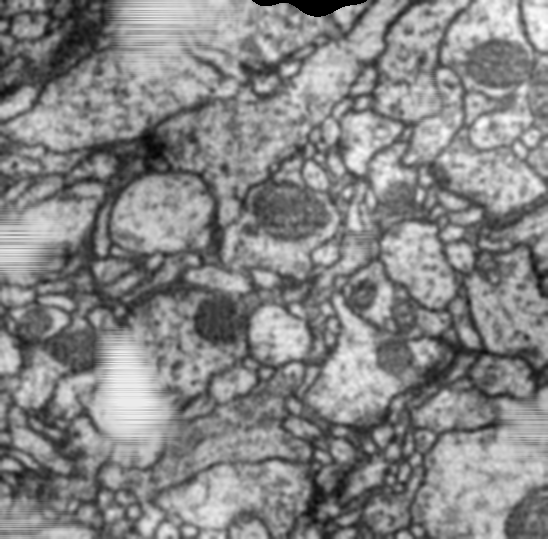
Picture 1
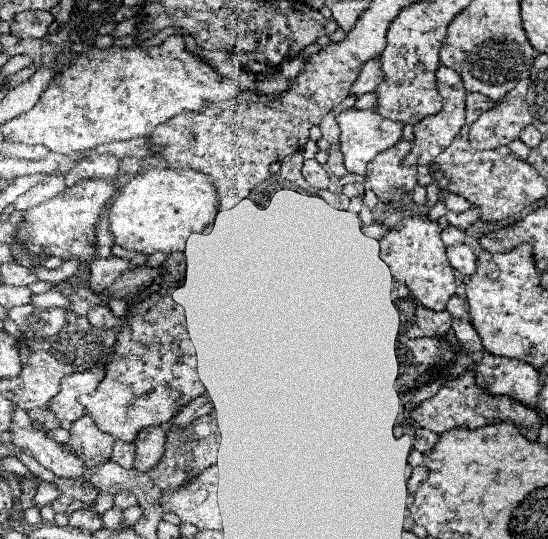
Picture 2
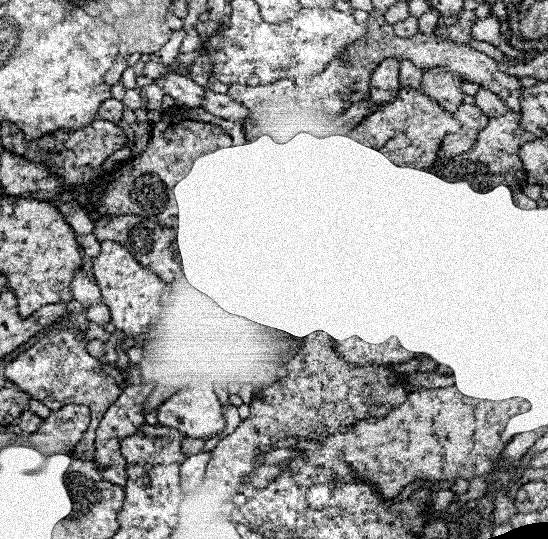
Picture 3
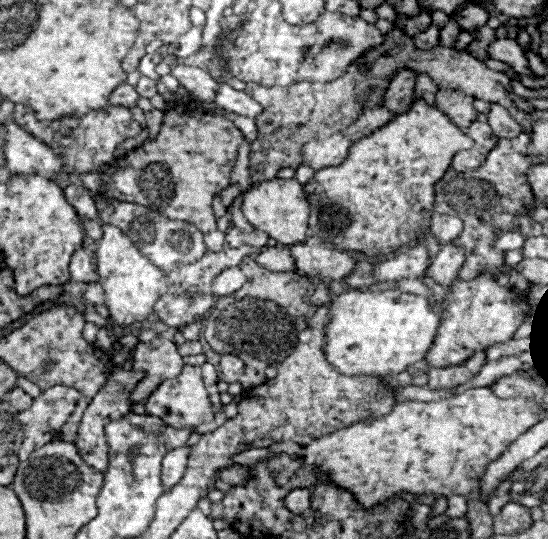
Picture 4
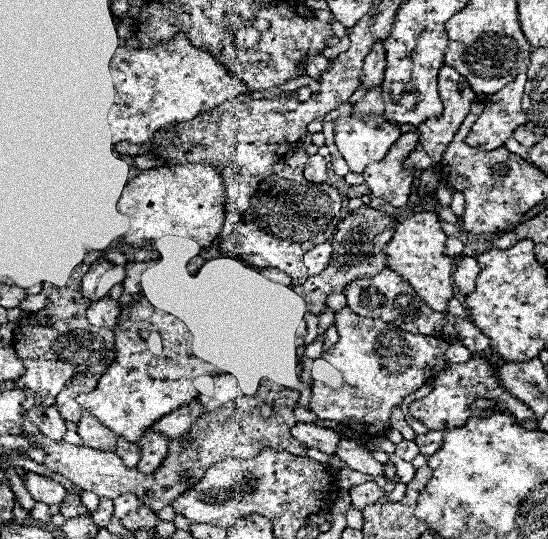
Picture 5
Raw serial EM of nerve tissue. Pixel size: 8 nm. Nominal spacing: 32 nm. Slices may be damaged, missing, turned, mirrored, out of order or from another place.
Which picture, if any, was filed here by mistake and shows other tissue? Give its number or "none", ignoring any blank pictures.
none

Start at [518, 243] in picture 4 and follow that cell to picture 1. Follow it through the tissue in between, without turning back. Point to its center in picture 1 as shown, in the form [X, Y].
[64, 302]

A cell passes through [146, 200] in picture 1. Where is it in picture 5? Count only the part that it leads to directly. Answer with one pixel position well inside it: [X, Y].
[177, 206]

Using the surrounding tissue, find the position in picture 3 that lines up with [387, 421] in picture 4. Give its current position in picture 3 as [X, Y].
[400, 410]

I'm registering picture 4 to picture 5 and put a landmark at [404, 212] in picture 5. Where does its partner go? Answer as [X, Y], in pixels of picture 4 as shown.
[143, 325]

